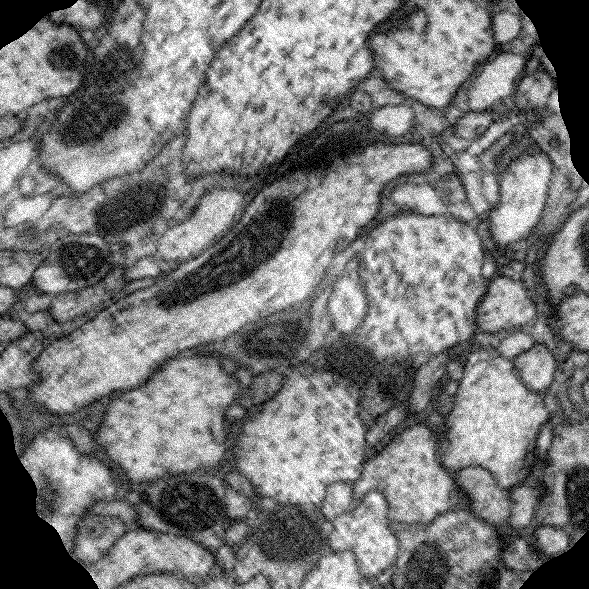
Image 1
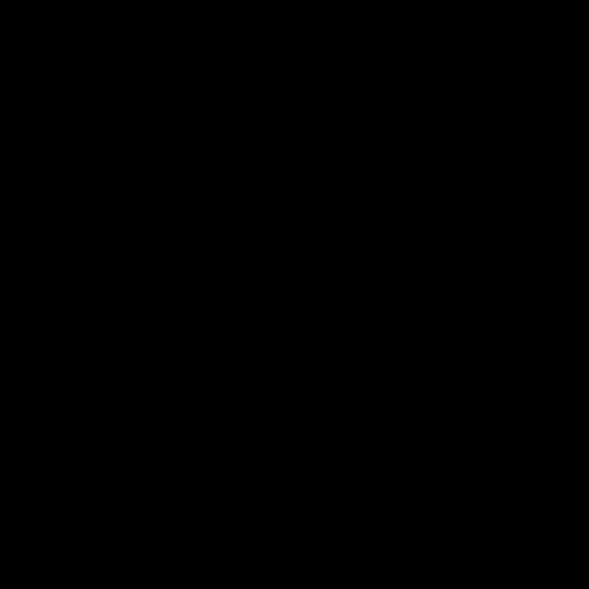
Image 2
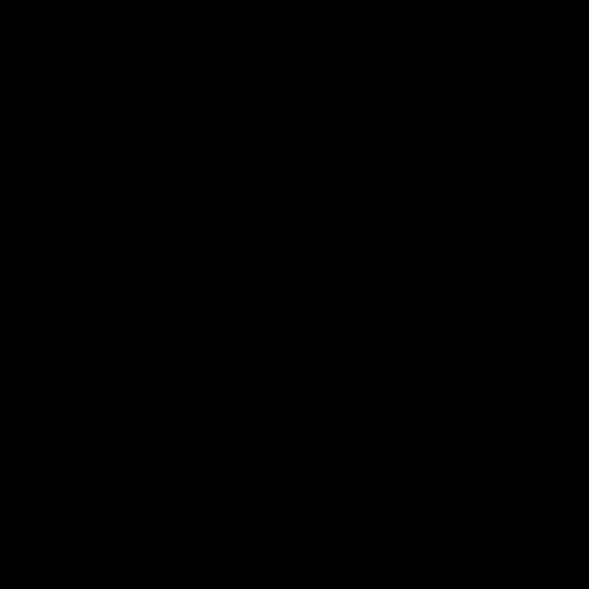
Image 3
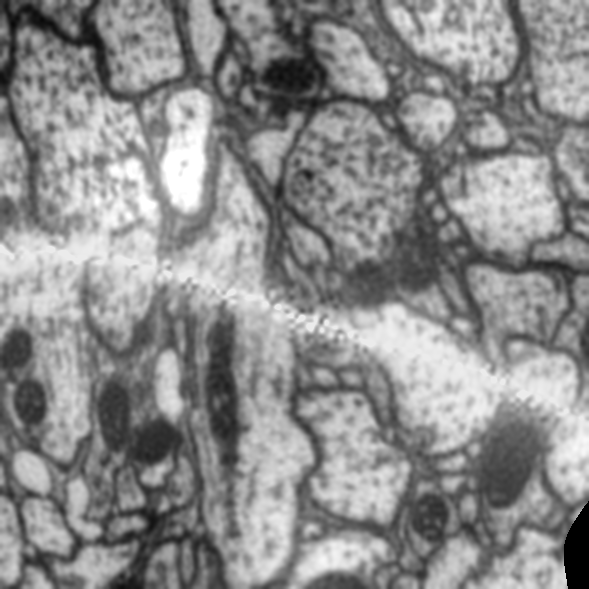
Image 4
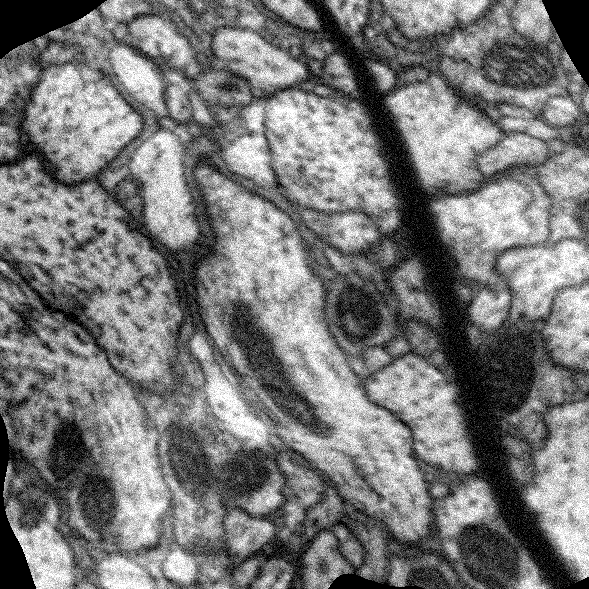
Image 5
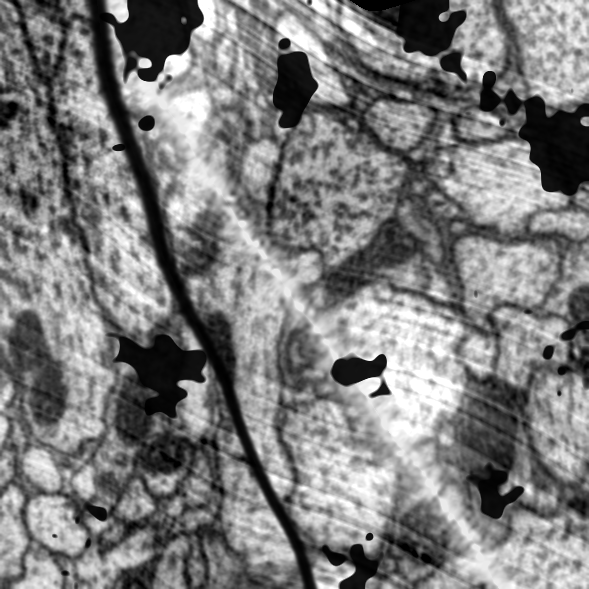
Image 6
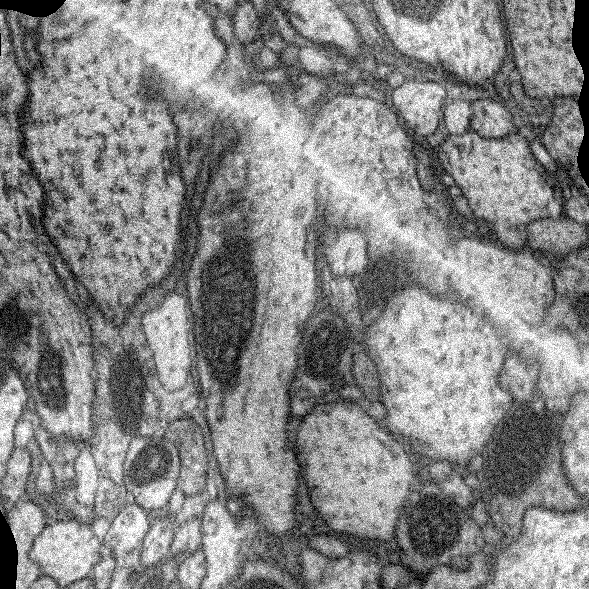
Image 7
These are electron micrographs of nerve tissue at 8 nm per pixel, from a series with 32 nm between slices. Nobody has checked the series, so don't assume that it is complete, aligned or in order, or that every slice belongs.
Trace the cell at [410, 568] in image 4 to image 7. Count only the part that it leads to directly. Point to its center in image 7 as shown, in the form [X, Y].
[396, 576]

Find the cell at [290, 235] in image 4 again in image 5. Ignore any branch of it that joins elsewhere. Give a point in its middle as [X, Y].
[352, 233]

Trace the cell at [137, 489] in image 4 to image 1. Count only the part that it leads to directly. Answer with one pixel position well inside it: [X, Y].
[13, 270]

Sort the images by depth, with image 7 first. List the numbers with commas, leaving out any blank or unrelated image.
7, 1, 6, 5, 4

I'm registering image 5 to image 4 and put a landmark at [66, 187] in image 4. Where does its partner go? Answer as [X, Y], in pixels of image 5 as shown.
[60, 276]

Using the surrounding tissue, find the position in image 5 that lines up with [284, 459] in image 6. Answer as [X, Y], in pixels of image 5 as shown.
[390, 419]

